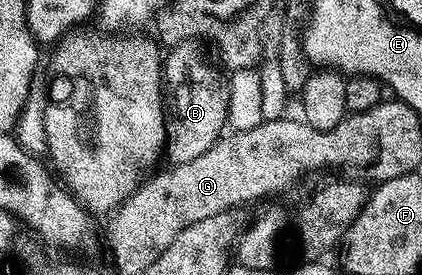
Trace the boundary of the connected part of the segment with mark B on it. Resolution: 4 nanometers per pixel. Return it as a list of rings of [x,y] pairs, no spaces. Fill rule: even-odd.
[[[198,40],[185,41],[172,46],[164,56],[162,64],[162,82],[166,100],[165,157],[173,157],[175,165],[189,163],[211,148],[222,136],[228,122],[229,89],[226,80],[205,59],[204,46]]]

